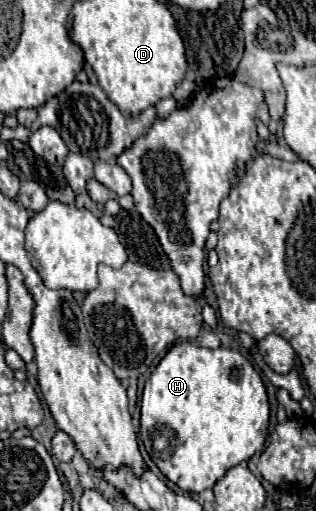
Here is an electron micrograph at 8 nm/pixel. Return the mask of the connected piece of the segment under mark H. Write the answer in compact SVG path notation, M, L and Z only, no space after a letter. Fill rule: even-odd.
M190 342L174 344L160 360L144 386L140 412L140 436L146 452L170 482L190 494L200 494L202 490L212 488L226 470L246 462L254 452L264 450L270 420L266 388L248 358L236 350L208 350Z

